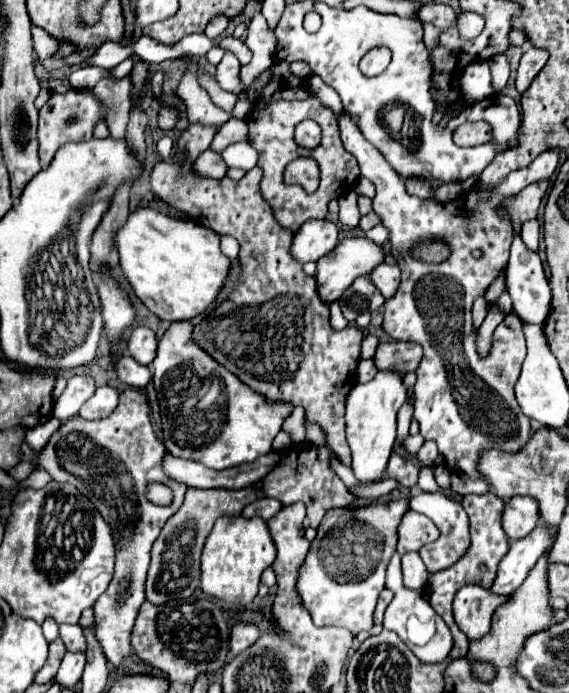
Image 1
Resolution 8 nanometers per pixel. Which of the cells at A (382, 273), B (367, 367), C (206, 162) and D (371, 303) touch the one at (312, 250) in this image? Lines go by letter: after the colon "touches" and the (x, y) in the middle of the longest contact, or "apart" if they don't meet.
A: apart
B: apart
C: apart
D: apart

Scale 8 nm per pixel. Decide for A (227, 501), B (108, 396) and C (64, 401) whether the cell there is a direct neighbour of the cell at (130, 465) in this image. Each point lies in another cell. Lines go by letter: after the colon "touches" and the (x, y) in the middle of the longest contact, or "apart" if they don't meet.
A: touches (156, 539)
B: touches (100, 417)
C: touches (70, 417)

